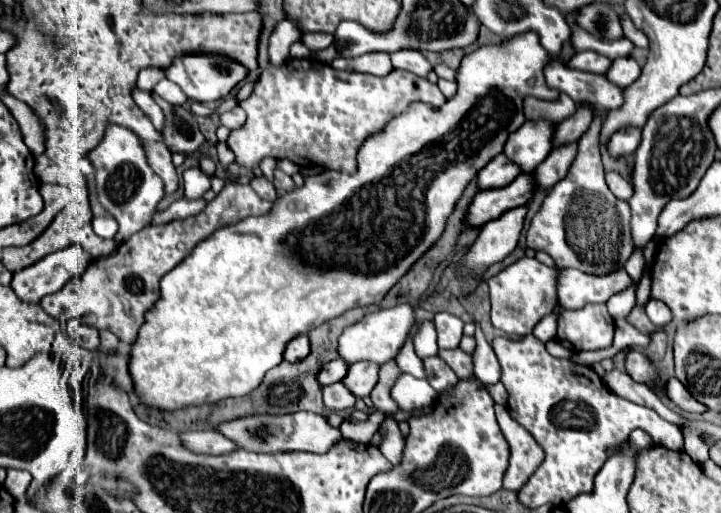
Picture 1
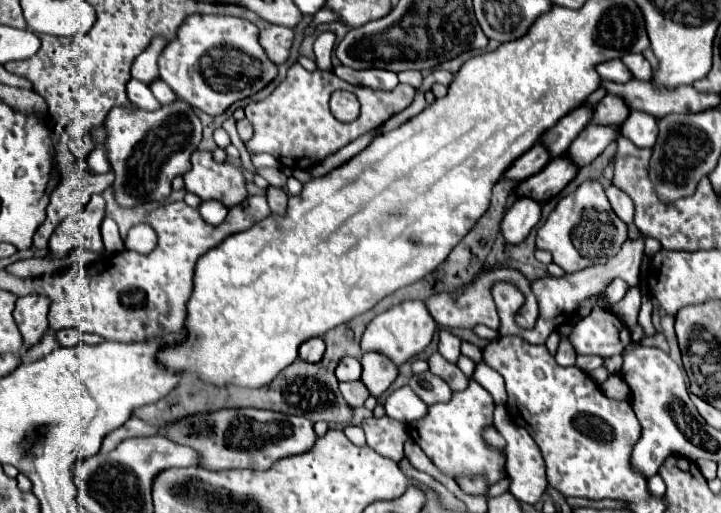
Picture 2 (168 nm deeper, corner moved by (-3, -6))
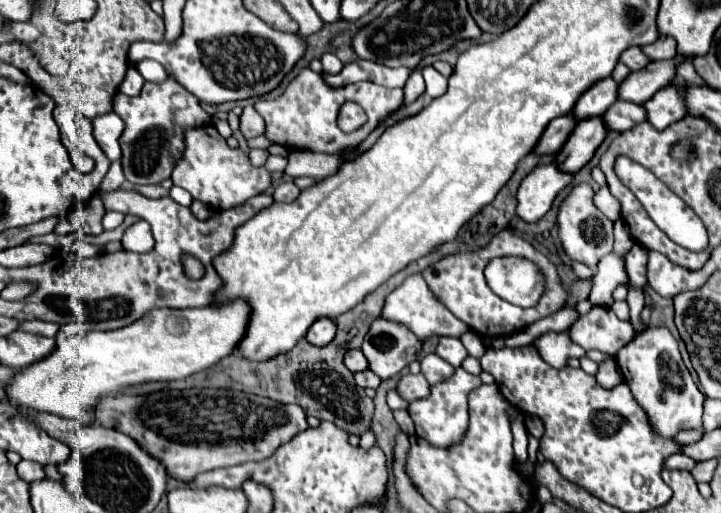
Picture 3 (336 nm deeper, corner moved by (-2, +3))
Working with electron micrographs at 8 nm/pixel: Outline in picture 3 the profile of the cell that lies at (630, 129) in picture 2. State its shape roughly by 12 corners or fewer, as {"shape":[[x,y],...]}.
{"shape":[[666,86],[644,102],[648,122],[664,130],[688,114],[684,90]]}

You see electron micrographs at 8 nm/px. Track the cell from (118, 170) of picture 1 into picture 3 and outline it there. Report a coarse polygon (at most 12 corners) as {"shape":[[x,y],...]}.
{"shape":[[172,76],[116,94],[122,166],[134,184],[170,178],[182,130],[210,114]]}

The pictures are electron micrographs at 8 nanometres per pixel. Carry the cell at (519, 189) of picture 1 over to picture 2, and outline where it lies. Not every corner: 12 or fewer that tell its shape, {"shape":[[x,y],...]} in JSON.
{"shape":[[551,159],[537,175],[521,181],[515,197],[545,203],[577,169],[569,159]]}

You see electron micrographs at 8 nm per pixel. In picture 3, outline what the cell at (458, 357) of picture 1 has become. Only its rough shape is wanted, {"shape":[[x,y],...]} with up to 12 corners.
{"shape":[[436,354],[420,360],[420,372],[430,384],[450,378],[454,368]]}

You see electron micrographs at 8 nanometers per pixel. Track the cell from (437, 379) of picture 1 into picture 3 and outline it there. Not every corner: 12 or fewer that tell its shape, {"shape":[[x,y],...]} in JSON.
{"shape":[[406,374],[398,380],[396,392],[414,402],[426,398],[430,386],[422,374]]}

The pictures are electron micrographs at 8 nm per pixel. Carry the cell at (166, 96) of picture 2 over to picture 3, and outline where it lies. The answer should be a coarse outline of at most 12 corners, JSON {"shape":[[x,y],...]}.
{"shape":[[154,60],[138,62],[144,80],[164,82],[164,66]]}

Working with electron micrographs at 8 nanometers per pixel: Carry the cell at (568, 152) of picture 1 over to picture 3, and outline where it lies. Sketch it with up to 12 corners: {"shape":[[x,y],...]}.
{"shape":[[618,100],[604,112],[610,130],[646,120],[642,104]]}

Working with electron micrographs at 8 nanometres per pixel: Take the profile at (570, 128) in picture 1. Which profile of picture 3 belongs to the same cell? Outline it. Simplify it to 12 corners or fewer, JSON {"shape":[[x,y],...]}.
{"shape":[[686,56],[654,60],[632,72],[620,100],[648,102],[676,78]]}

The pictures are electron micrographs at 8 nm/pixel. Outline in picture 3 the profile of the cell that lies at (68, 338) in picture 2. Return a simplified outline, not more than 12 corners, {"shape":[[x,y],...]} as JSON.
{"shape":[[20,322],[18,330],[56,336],[54,322]]}

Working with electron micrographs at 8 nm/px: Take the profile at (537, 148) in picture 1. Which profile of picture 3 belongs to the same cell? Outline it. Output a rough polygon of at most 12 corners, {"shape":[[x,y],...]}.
{"shape":[[608,76],[576,102],[578,120],[604,114],[618,100],[618,82]]}

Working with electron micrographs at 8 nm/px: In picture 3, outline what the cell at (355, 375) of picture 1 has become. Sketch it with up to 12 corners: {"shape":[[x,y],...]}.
{"shape":[[378,316],[362,352],[382,380],[418,360],[422,340]]}

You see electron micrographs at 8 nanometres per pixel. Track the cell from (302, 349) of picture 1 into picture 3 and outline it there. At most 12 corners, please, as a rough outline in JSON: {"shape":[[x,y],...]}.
{"shape":[[320,318],[310,326],[306,340],[326,346],[336,336],[336,322]]}

